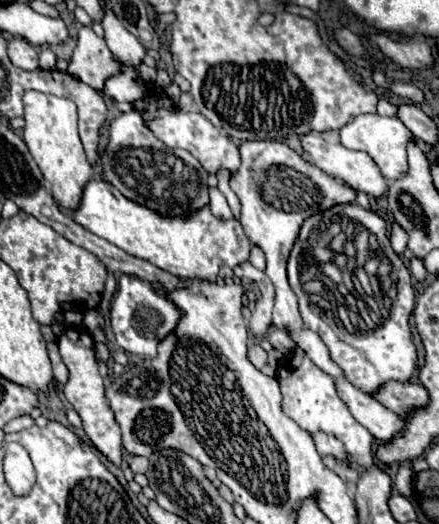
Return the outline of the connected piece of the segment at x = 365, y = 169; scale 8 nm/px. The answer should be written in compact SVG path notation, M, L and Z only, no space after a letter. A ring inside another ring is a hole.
M310 132L302 138L302 146L304 146L304 152L310 156L310 160L314 160L314 164L318 168L322 168L326 174L334 176L336 180L344 182L346 186L358 190L358 192L364 192L376 200L384 198L388 194L388 180L382 176L380 168L376 166L376 162L366 154L366 152L354 152L354 150L348 150L344 148L342 144L330 144L326 142L320 134L316 132Z

